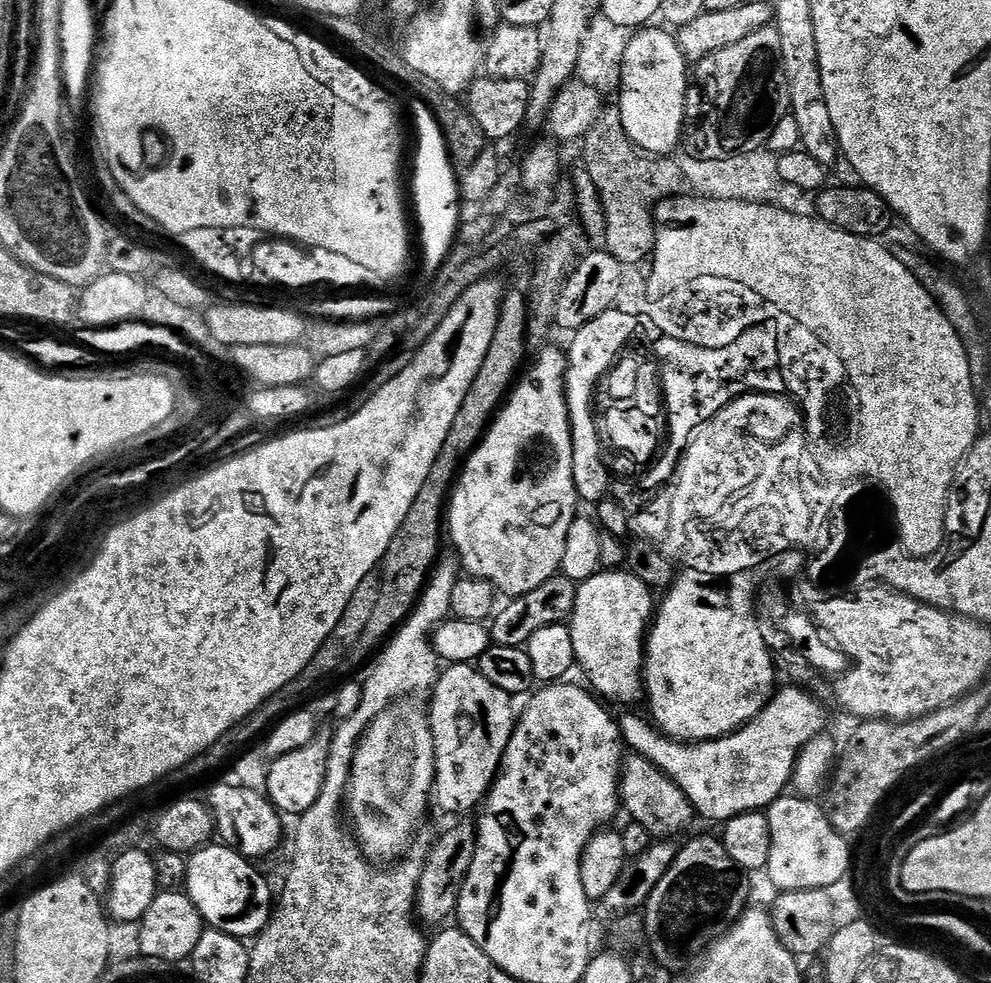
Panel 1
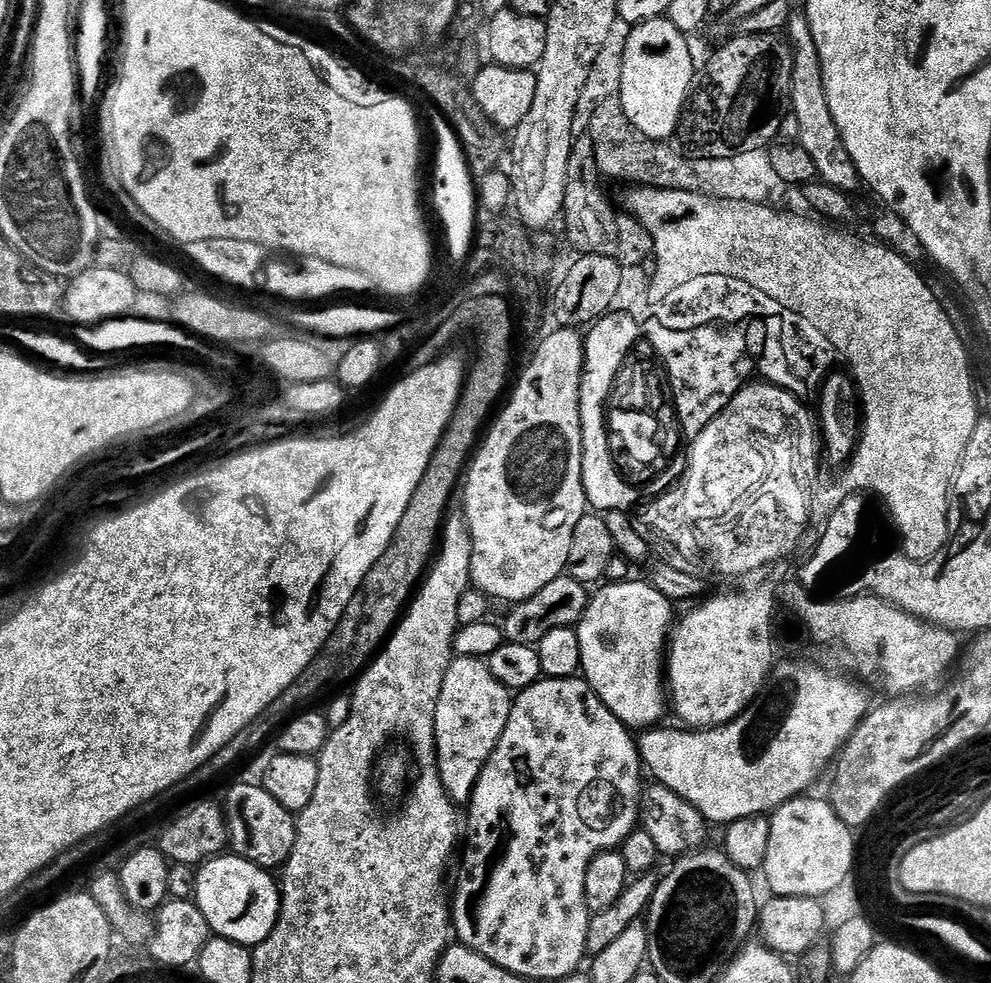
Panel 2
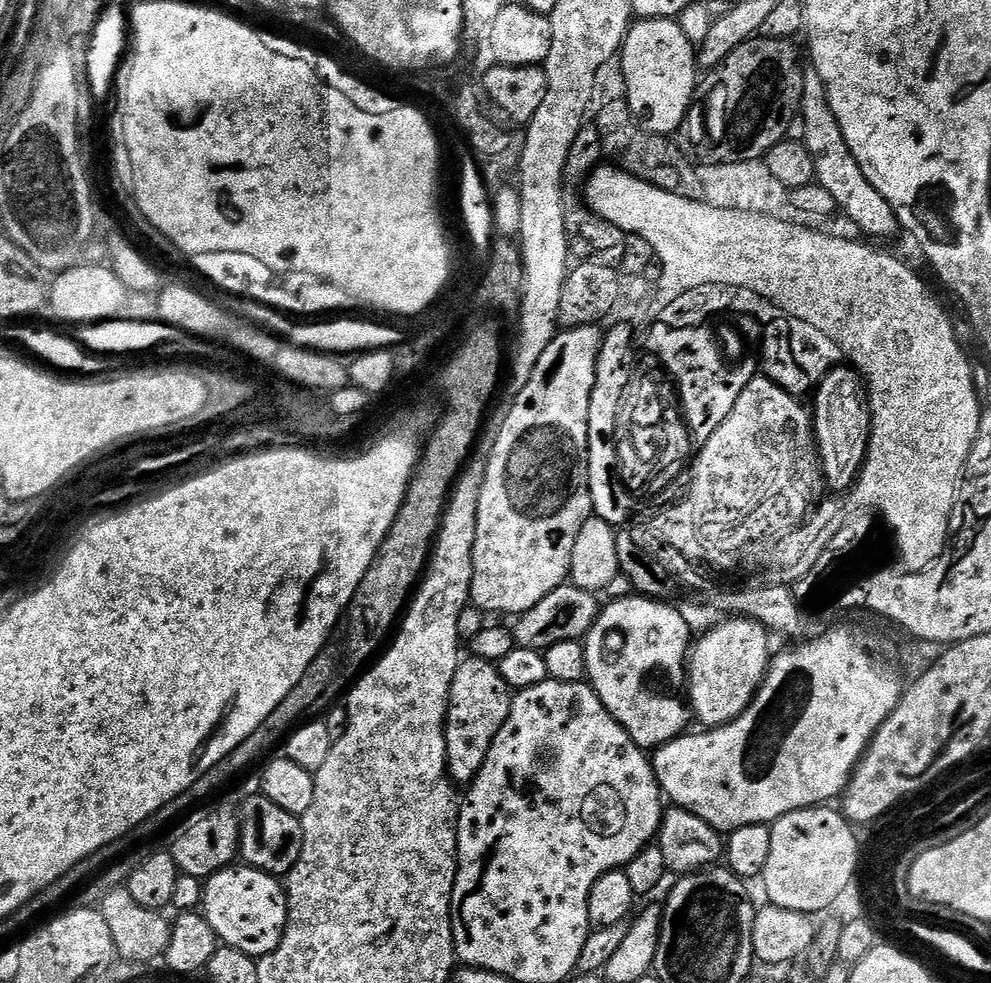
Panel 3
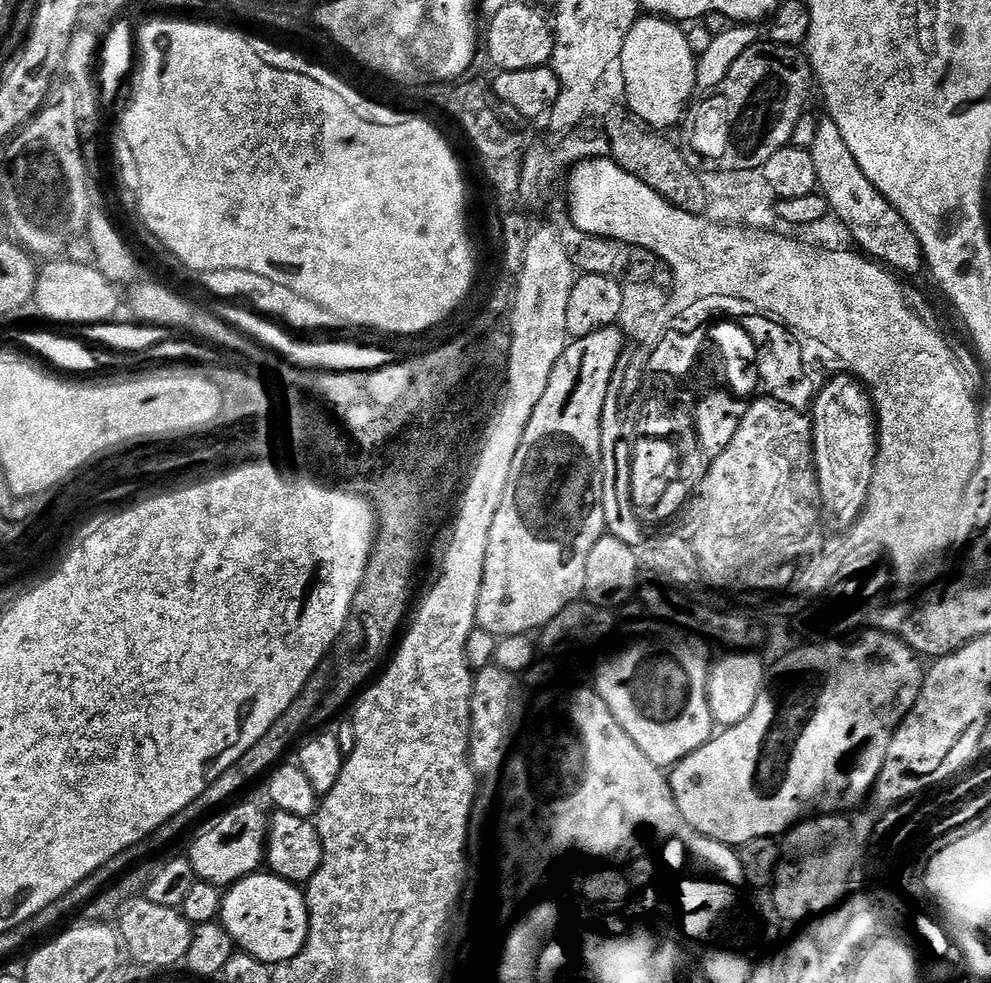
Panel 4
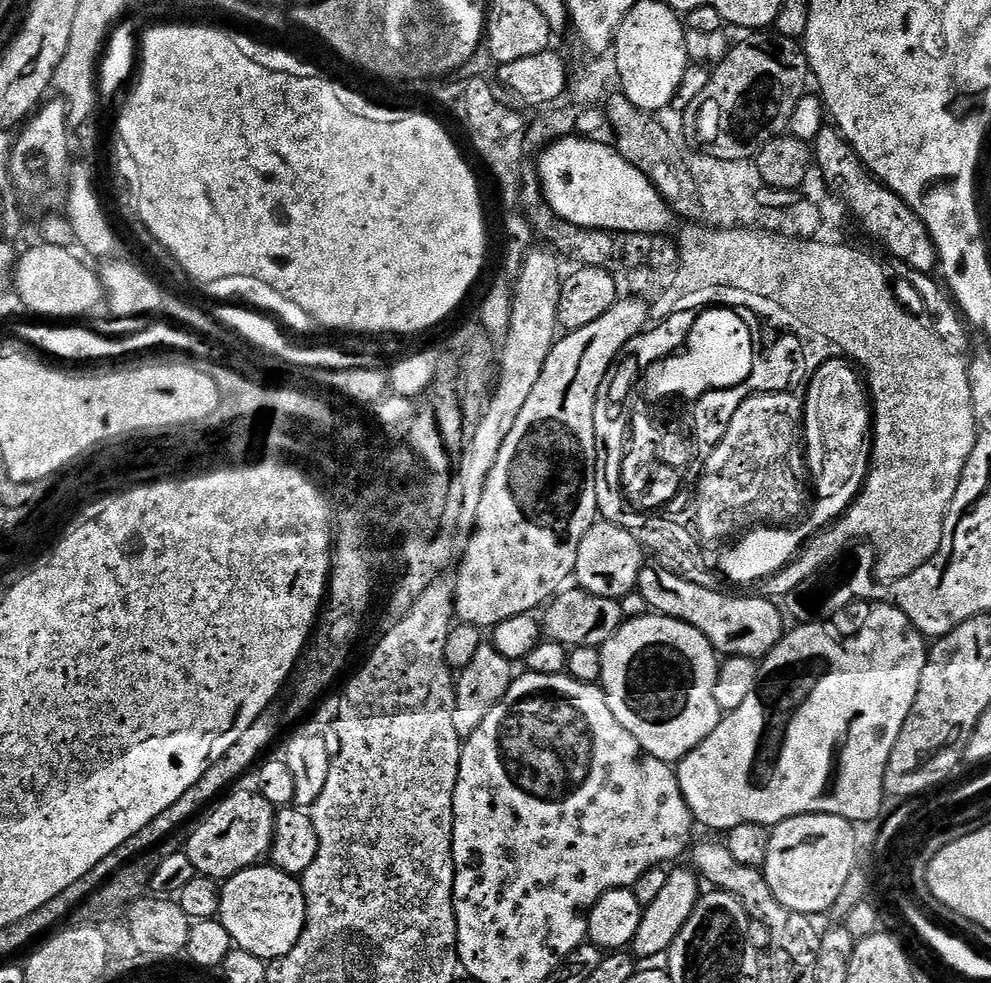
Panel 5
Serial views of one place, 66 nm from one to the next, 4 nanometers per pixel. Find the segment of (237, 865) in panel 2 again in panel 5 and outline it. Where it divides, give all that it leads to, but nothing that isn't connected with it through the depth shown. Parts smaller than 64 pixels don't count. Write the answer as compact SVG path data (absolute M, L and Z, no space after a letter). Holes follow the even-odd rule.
M275 866L242 870L223 881L219 889L218 919L226 926L233 945L265 962L279 962L288 956L304 933L308 911L304 905L304 886L297 877L288 876Z

